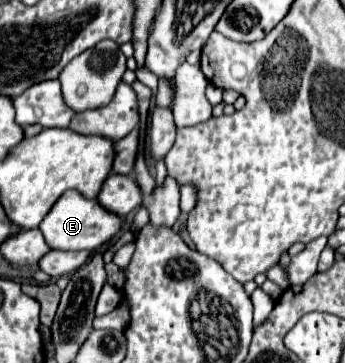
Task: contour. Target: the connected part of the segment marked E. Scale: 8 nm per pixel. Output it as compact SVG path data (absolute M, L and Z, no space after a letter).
M66 191L56 205L50 209L50 213L42 219L40 231L46 237L46 243L50 249L90 249L96 251L104 243L108 243L112 237L116 237L122 231L124 219L108 209L104 209L96 199L86 199L82 193Z

